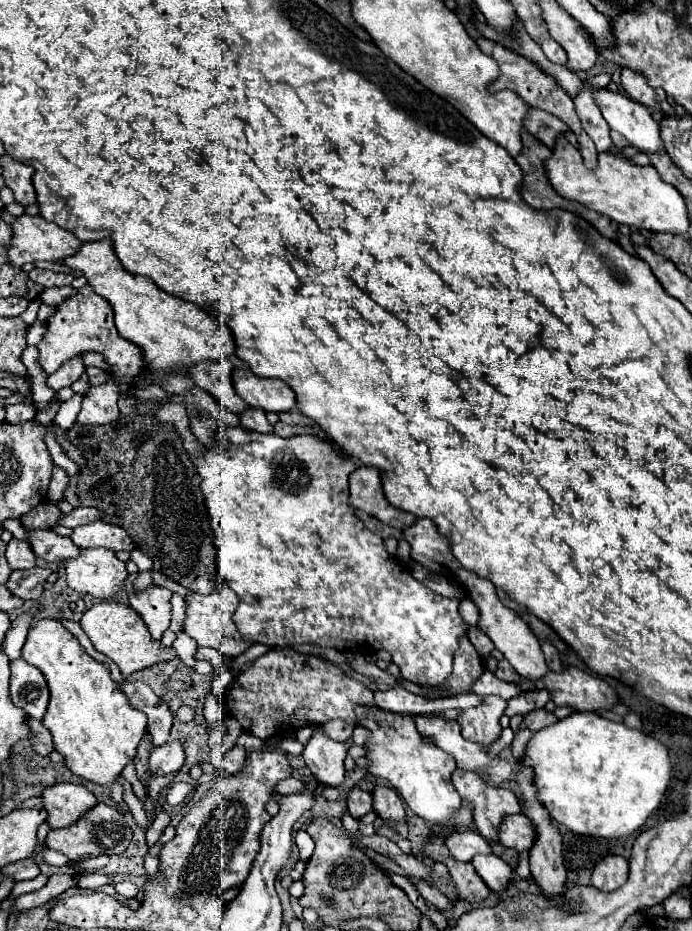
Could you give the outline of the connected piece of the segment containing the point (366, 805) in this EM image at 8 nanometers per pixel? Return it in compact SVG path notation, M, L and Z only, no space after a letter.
M353 787L347 793L347 811L351 813L351 817L361 819L371 809L373 809L373 797L371 797L371 793L367 793L367 791L359 789L359 787Z

